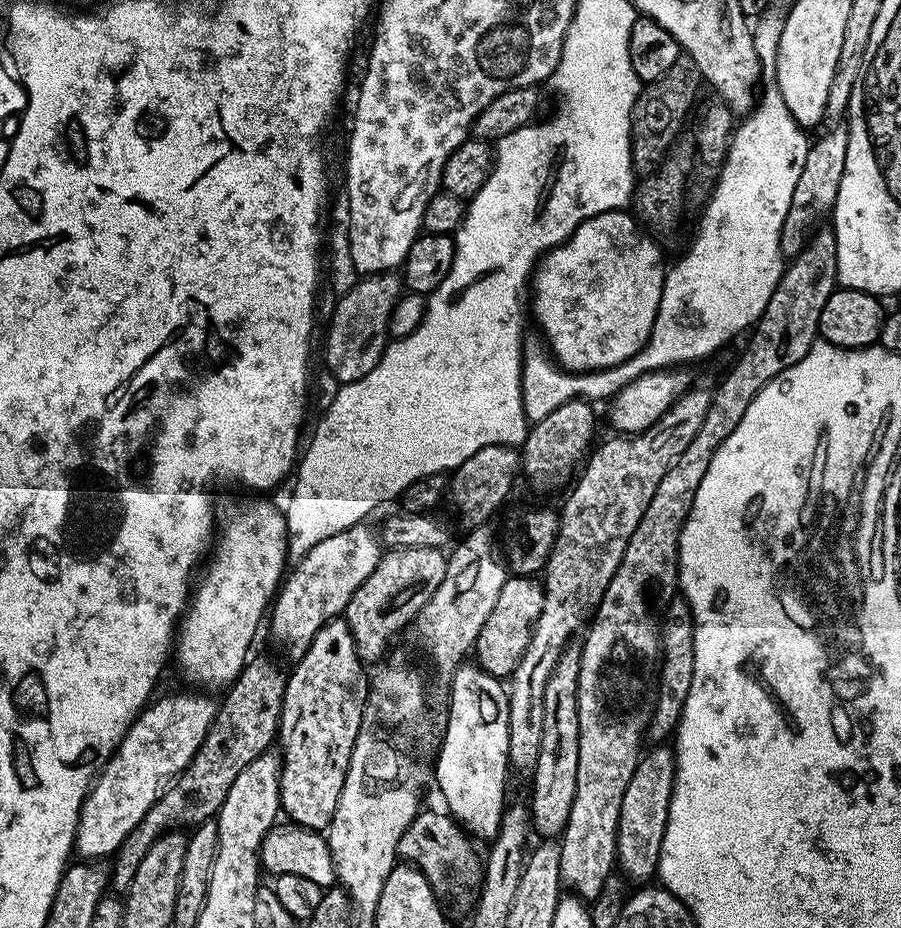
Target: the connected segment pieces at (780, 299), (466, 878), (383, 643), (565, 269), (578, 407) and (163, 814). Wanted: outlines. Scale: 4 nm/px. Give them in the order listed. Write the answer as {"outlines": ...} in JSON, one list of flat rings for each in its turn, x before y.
{"outlines":[[[828,226,817,227,808,239,808,245,798,255,791,257,780,273,780,280,769,304,751,329,752,341,749,342,748,349,737,358,736,365,725,374,724,381,718,386,715,385,710,410,706,410,706,418,702,421,698,434,694,434,690,446,682,450,682,458,678,458,678,462,674,462,674,466,666,470,662,482,658,482,658,490,654,490,654,498,650,498,650,506,646,506,646,514,642,514,638,530,630,534,630,542,622,554,622,562,614,578,610,578,610,586,594,609,592,625,591,620,587,625,588,637,580,644,582,666,578,670,578,786,574,790,570,818,559,841,560,878,563,887,571,890,585,902,598,898,598,890,602,890,604,880,614,872,616,831,618,814,622,810,622,794,626,794,626,782,630,782,630,774,634,774,636,764,640,761,640,736,642,740,652,718,653,705,644,704,644,691,651,680,653,683,654,673,662,656,662,617,678,592,680,532,684,529,684,520,692,513,692,503,698,494,698,486,702,486,702,478,706,478,706,470,710,470,710,462,718,446,722,446,722,442,726,442,726,438,734,434,734,426,742,422,742,414,746,414,750,402,760,393,762,386,766,386,774,377,780,376,782,370,802,362,806,354,812,351,812,345,817,343,822,310,838,288,837,274,836,233]],[[421,810,410,822,406,834,402,834,396,854,401,861,415,864,433,882,439,881,439,876,452,876,452,892,460,896,467,888,479,889,482,879,482,860,476,857,471,843,465,829,447,811]],[[393,548,385,551,380,557,378,566,374,566,374,574,355,590,349,604,345,607,343,619,348,621,350,634,354,634,354,646,358,650,358,658,363,660,365,665,372,666,375,660,384,656,388,643,406,625,411,625,416,615,430,602,434,590,442,586,442,578,446,578,446,566,448,556,438,548]],[[631,211,603,212,583,220,568,240,540,257,530,277,530,304,532,300,532,312,540,323,539,331,543,333,551,355,565,371,601,371,626,362,647,346,666,273,664,256,651,238]],[[570,400,551,411,546,418,533,423,522,445,523,475,528,475,536,484,560,484,568,475,571,477,594,444,592,435,596,432,596,412,592,408,595,407,589,401]],[[260,656,249,659,244,665,244,669,238,674,238,678,227,685,223,693,224,701,219,701,216,709,214,722,210,722,210,730,198,746,194,758,184,771,176,777,174,783,165,788,160,793,160,797,146,810,142,822,130,830,130,834,120,843,119,848,114,853,114,859,110,864,110,888,113,893,127,893,130,882,134,882,134,873,138,871,138,866,142,863,142,858,146,858,146,850,154,846,154,842,166,832,173,830,188,830,197,824,204,823,205,820,213,819,219,813,222,802,226,802,226,794,230,794,230,786,234,786,234,778,254,762,263,752,269,751,273,747,280,731,280,715,282,714,282,702,284,701,284,691,288,685,288,672,280,664,275,664,268,656]]]}

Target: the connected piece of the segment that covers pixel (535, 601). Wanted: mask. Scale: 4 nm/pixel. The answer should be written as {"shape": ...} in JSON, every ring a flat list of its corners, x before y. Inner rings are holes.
{"shape":[[513,575,505,579,502,591,498,593,498,602,494,602,494,610,490,610,490,618,486,618,476,639,474,660,482,670,486,670,486,674,497,678,511,677,518,662,522,662,522,654,526,654,526,646,530,646,543,601,544,586,539,579]]}

